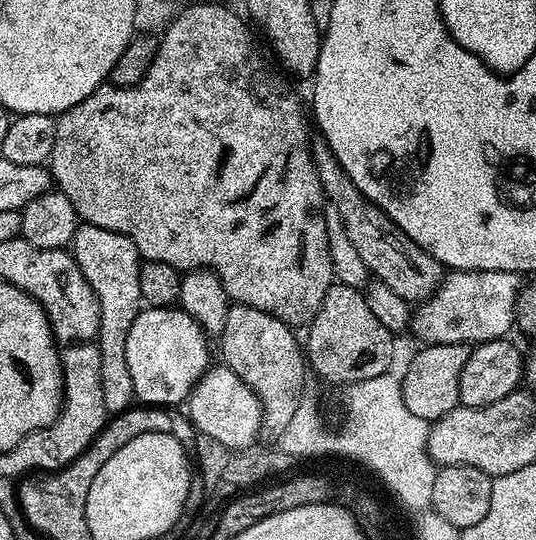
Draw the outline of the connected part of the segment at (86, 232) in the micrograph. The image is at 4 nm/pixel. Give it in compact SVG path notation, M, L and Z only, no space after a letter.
M83 223L75 230L72 241L74 261L80 266L88 286L100 302L100 386L104 390L104 406L107 413L125 412L135 403L132 374L128 371L128 330L136 322L143 300L140 292L140 257L136 246L124 234L104 230L100 226Z

